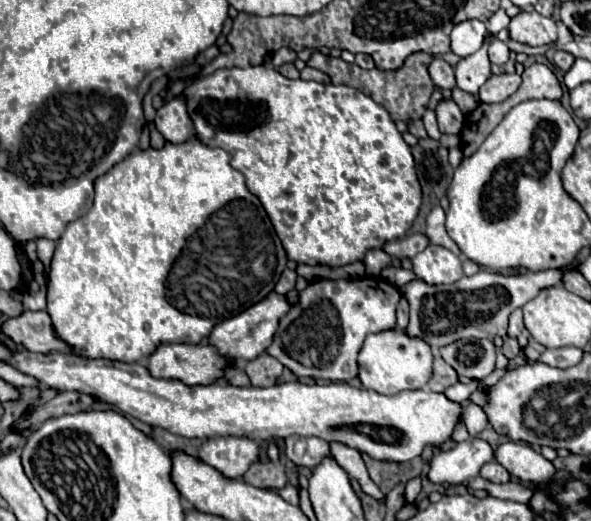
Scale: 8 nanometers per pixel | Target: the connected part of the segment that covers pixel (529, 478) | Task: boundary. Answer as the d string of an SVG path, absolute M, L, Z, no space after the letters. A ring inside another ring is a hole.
M506 442L496 450L496 462L502 464L512 478L530 484L544 484L556 476L556 468L540 452L524 442Z

